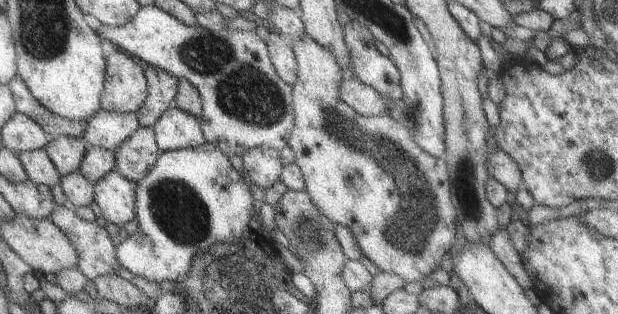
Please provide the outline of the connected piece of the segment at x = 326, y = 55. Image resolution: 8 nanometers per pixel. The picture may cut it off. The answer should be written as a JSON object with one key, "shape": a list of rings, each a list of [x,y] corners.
{"shape":[[[304,33],[300,40],[289,41],[293,49],[295,60],[297,61],[297,76],[291,85],[293,92],[291,95],[292,109],[294,110],[294,127],[290,132],[287,145],[295,153],[295,161],[283,166],[279,180],[286,185],[288,190],[306,190],[312,203],[331,222],[349,227],[350,231],[357,239],[358,245],[366,256],[380,272],[390,272],[399,275],[405,282],[422,282],[433,271],[440,268],[440,261],[446,253],[450,253],[456,243],[456,208],[451,202],[450,176],[443,156],[439,158],[426,153],[413,138],[408,126],[398,123],[386,114],[375,116],[363,116],[356,113],[340,99],[339,87],[343,80],[343,69],[339,66],[331,51],[315,42],[308,34]]]}

